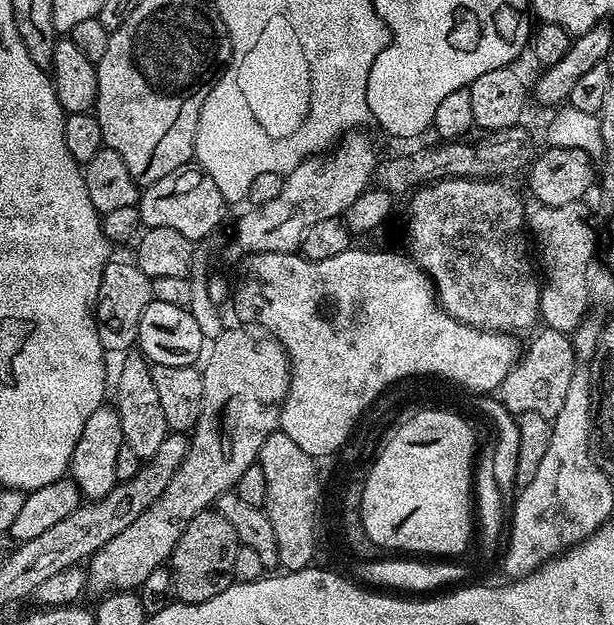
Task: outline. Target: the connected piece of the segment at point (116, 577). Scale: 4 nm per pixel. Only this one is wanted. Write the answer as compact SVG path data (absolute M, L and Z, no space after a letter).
M236 324L233 330L222 331L213 342L211 339L210 349L202 362L202 373L202 408L190 434L188 455L178 472L174 472L174 480L170 480L166 492L162 492L162 496L158 496L158 500L154 500L154 504L150 504L150 508L146 508L146 512L142 512L142 516L134 520L134 524L128 525L123 532L118 532L114 540L106 540L106 544L102 544L102 548L98 548L98 552L86 563L88 590L96 593L96 596L139 591L146 576L161 569L171 559L182 532L186 532L186 524L190 524L194 516L209 509L216 499L229 493L235 487L238 476L242 476L246 468L257 465L262 444L266 444L266 436L277 433L292 375L288 353L278 339Z

